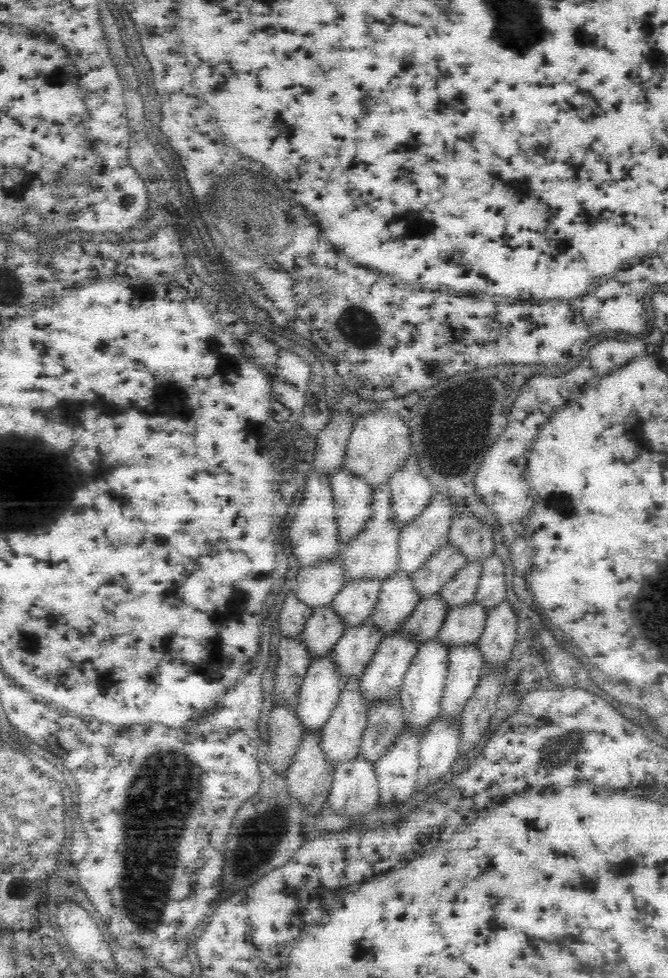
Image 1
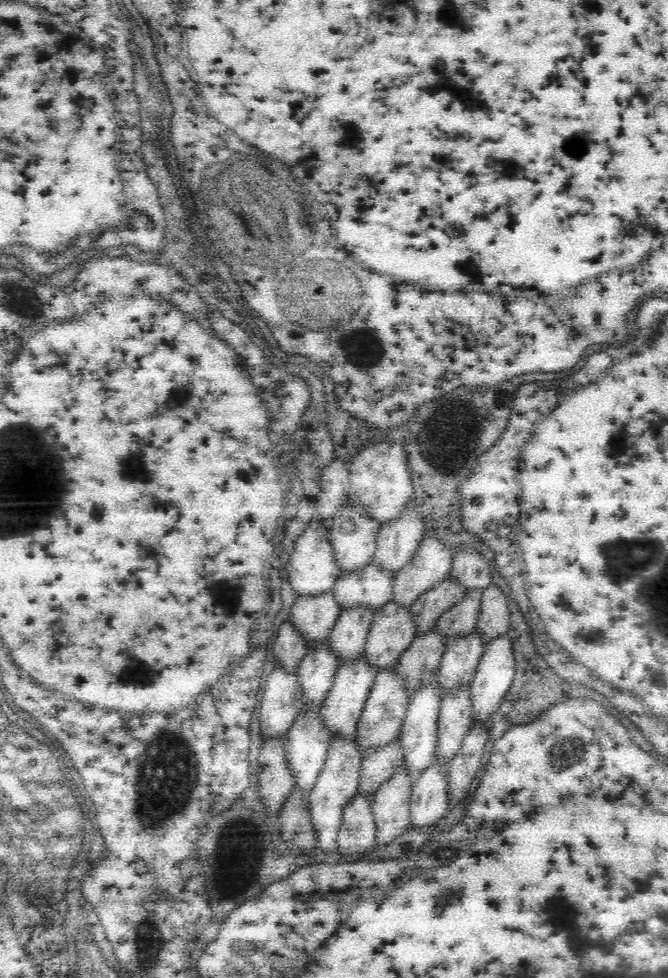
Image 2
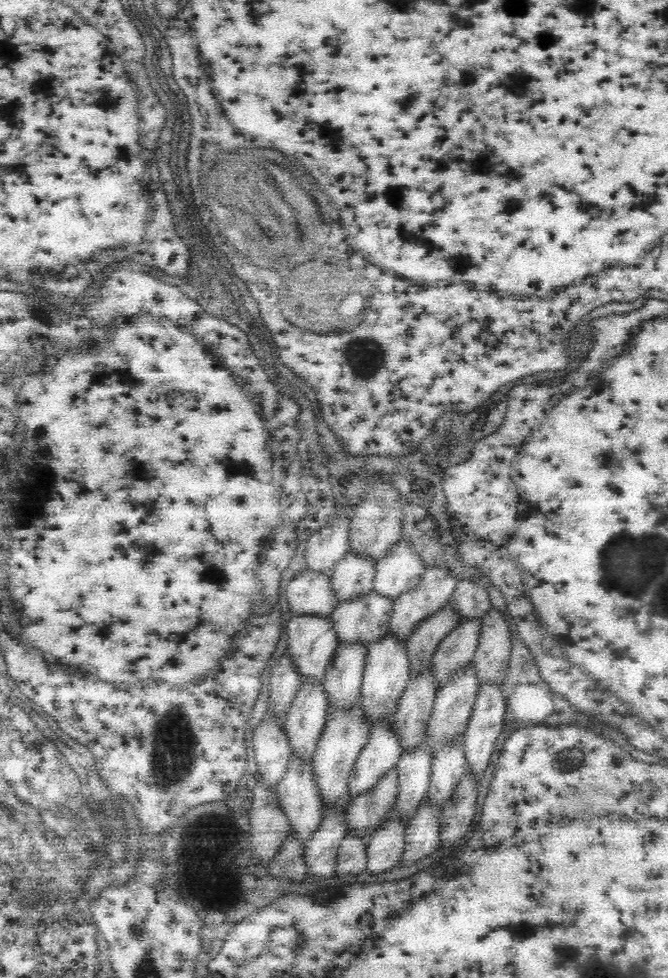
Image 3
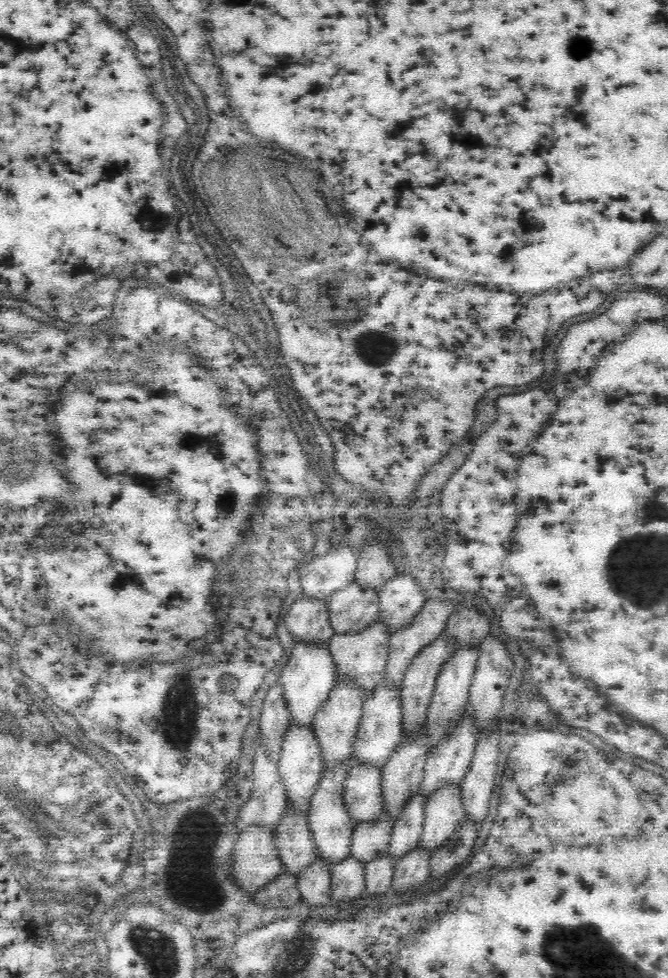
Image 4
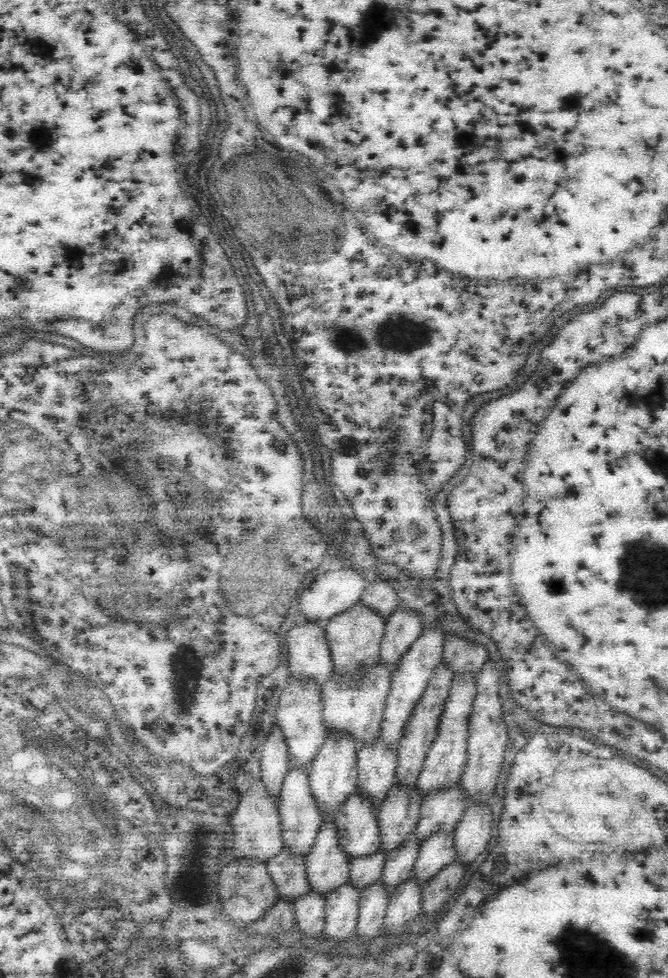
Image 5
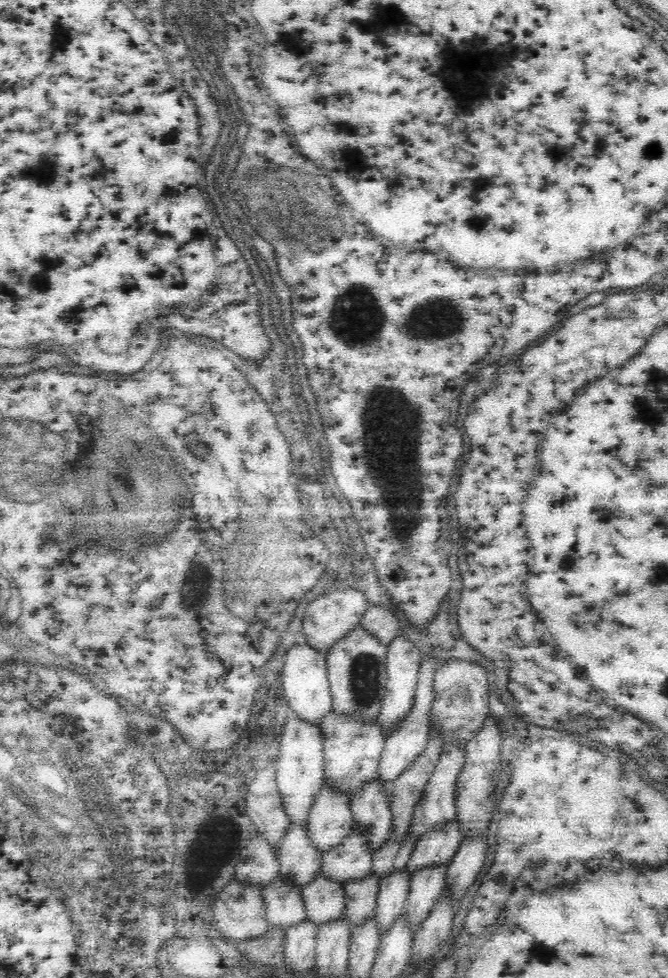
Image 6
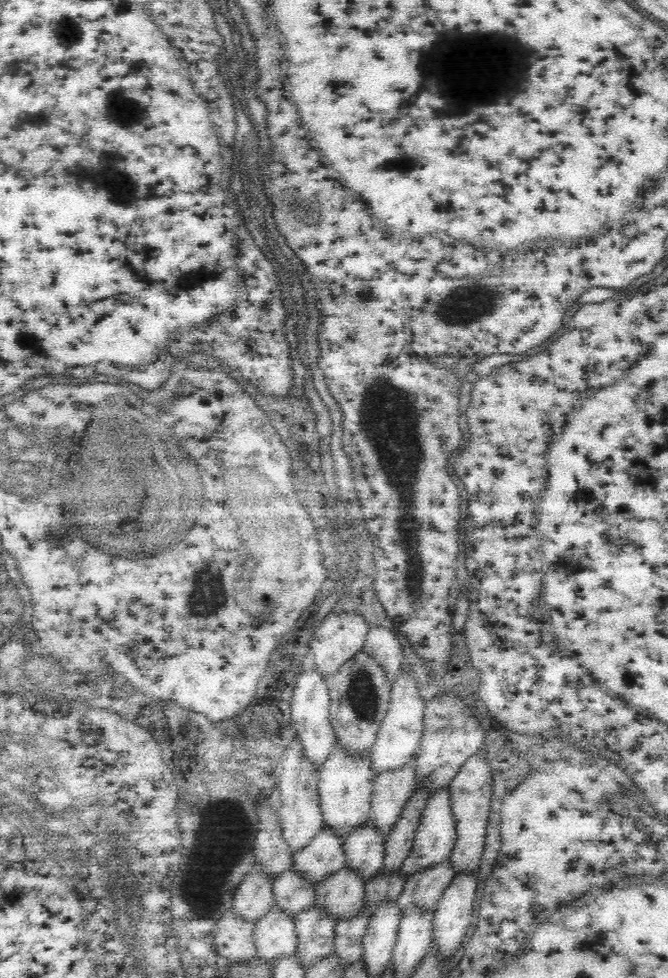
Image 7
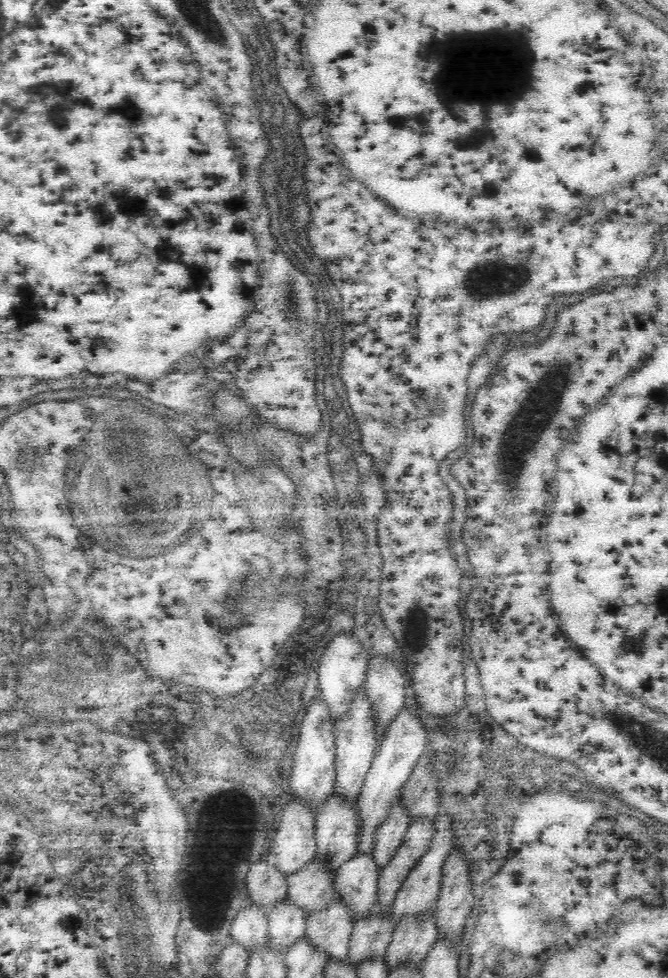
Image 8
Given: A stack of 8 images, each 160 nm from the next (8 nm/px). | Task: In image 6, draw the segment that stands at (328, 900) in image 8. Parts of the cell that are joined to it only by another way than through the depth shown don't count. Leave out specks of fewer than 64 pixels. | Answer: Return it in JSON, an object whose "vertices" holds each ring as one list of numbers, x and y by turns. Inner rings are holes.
{"vertices":[[324,783,310,809,306,833,316,851,325,852,339,847,353,829,350,801,344,793]]}

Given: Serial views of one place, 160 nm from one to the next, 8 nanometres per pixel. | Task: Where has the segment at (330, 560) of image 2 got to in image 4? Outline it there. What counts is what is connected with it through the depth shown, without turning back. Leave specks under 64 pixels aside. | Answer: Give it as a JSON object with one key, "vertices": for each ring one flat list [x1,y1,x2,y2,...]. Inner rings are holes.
{"vertices":[[303,596,291,605,284,622,294,642,322,645,330,650,329,644,334,636,334,629,328,620,326,601]]}

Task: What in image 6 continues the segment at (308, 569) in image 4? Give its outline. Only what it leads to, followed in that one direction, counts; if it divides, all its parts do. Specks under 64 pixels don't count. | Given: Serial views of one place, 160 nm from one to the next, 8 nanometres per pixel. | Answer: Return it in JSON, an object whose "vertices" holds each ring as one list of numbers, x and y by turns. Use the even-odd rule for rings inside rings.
{"vertices":[[341,586,341,589,332,590,330,596,320,597,314,601,304,615,304,636,300,634,298,638,308,643,313,650,318,653,328,654,338,641,341,641,354,627,361,624,361,618,368,608,366,599,358,590]]}

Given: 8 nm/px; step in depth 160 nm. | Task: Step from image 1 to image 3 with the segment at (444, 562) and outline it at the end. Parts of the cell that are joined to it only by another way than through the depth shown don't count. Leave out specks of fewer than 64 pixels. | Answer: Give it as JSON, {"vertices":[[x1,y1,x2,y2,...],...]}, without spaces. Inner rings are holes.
{"vertices":[[450,605,433,614,417,626,405,644,409,658,410,678,430,671,434,653,442,641,461,623,461,618]]}

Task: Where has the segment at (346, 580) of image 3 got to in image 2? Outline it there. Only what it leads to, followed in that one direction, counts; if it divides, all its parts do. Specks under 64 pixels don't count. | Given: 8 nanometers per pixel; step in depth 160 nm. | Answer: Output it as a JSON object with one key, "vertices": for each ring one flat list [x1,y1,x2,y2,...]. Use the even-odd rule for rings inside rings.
{"vertices":[[350,502,346,503,336,515,329,530,329,539,334,553,334,563,342,573,361,571,373,562,379,527,376,521,364,513,358,513,352,509]]}

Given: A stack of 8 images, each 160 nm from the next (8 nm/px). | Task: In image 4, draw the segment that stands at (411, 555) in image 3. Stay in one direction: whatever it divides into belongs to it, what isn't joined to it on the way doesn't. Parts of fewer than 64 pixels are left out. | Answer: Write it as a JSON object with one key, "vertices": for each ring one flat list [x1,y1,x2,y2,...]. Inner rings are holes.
{"vertices":[[396,574,377,594,379,618,386,625,390,636,409,629,427,601,414,580,413,576]]}

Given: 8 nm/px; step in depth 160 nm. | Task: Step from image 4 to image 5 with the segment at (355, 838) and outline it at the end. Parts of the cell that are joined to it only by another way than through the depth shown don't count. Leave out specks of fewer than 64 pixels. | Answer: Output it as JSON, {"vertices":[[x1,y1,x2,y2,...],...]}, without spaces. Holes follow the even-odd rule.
{"vertices":[[379,848,372,856,355,858,349,862,349,881,358,894,381,880,386,855]]}

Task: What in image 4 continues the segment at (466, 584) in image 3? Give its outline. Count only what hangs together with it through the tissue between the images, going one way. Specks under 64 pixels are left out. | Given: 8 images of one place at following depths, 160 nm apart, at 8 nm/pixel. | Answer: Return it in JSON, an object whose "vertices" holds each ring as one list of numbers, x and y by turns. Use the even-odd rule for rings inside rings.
{"vertices":[[457,606,447,620,445,631,446,637,454,639,457,649,479,650,482,641,489,636,490,622,484,613,466,606]]}

